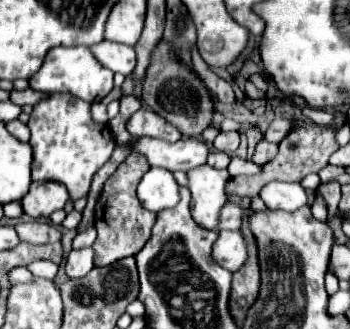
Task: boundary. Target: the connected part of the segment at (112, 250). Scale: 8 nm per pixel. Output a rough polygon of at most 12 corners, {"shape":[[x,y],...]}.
{"shape":[[130,154],[98,196],[94,266],[136,256],[156,214],[136,184],[150,164]]}

